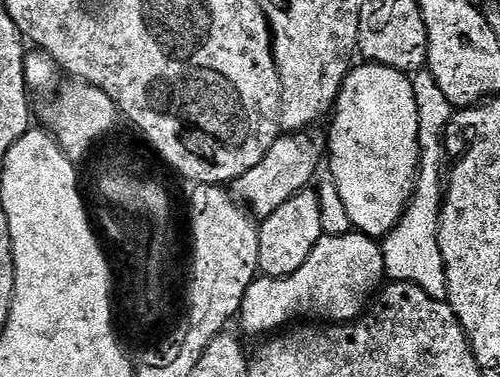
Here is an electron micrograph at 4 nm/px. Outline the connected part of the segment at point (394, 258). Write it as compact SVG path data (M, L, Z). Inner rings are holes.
M422 68L412 75L413 87L415 88L415 100L419 104L419 144L421 145L421 169L417 171L417 187L413 190L413 198L409 202L409 206L403 212L403 216L399 220L399 224L395 227L390 234L385 235L381 242L381 251L383 252L383 264L385 265L385 277L389 282L410 282L419 288L423 288L423 292L427 292L432 298L440 298L442 300L448 299L449 293L447 292L447 272L443 264L443 252L439 252L439 220L441 219L441 204L445 200L446 183L443 181L443 170L441 174L441 137L445 134L445 125L450 125L451 119L455 113L455 108L447 100L447 96L443 96L439 84L435 84L435 76L429 73L428 69Z

